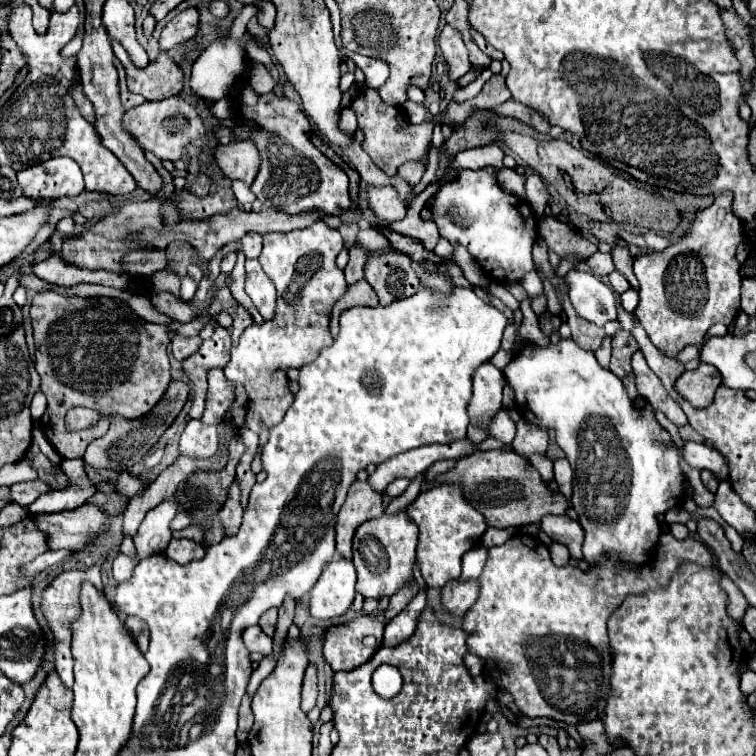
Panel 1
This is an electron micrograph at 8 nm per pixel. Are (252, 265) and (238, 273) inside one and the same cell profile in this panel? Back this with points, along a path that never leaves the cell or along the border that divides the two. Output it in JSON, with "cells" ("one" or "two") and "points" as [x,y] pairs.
{"cells":"two","points":[[246,259],[245,292],[252,298],[253,304],[256,306],[256,309],[259,311],[259,314],[265,320]]}

